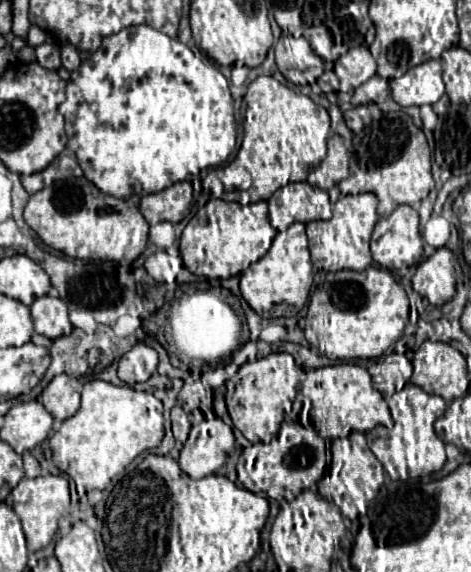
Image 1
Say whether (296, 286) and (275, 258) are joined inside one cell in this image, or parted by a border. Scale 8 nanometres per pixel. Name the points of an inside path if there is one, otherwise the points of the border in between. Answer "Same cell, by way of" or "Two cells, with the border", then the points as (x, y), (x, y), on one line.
Same cell, by way of (289, 271)

